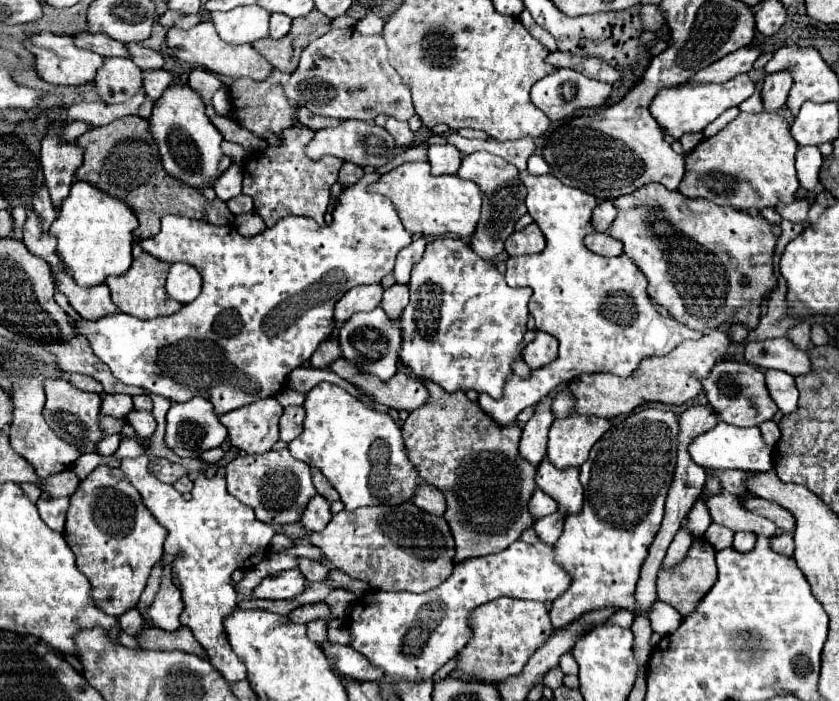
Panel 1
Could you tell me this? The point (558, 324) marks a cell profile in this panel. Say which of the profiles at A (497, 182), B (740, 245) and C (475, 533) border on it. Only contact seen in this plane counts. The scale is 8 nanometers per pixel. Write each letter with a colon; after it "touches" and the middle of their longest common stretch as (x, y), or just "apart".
A: touches (525, 188)
B: touches (642, 273)
C: touches (492, 418)

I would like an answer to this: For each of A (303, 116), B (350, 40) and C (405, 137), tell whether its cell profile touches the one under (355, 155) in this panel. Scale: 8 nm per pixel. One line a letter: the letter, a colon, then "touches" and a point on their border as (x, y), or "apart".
A: touches (327, 127)
B: touches (357, 119)
C: touches (388, 133)

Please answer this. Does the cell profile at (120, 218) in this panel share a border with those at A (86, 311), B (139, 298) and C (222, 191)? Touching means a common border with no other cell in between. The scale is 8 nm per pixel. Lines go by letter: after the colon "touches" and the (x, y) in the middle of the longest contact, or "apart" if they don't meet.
A: touches (76, 281)
B: touches (126, 270)
C: apart

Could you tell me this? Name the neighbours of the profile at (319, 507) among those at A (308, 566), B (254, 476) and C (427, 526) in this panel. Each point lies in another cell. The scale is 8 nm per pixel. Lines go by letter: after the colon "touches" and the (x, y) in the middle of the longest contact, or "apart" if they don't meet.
A: apart
B: touches (306, 506)
C: touches (325, 527)

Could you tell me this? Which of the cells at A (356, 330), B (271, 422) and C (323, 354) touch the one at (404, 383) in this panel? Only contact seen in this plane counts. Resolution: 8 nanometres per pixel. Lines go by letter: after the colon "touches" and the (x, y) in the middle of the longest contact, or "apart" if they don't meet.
A: touches (366, 372)
B: apart
C: touches (334, 361)

